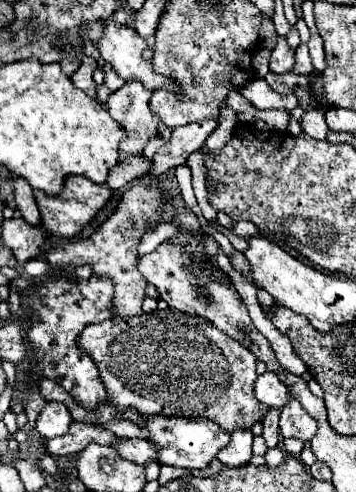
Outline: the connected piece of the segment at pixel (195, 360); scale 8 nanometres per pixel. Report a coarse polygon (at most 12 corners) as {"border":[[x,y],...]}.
{"border":[[164,309],[88,325],[108,403],[56,381],[74,421],[264,419],[256,357],[208,319]]}

